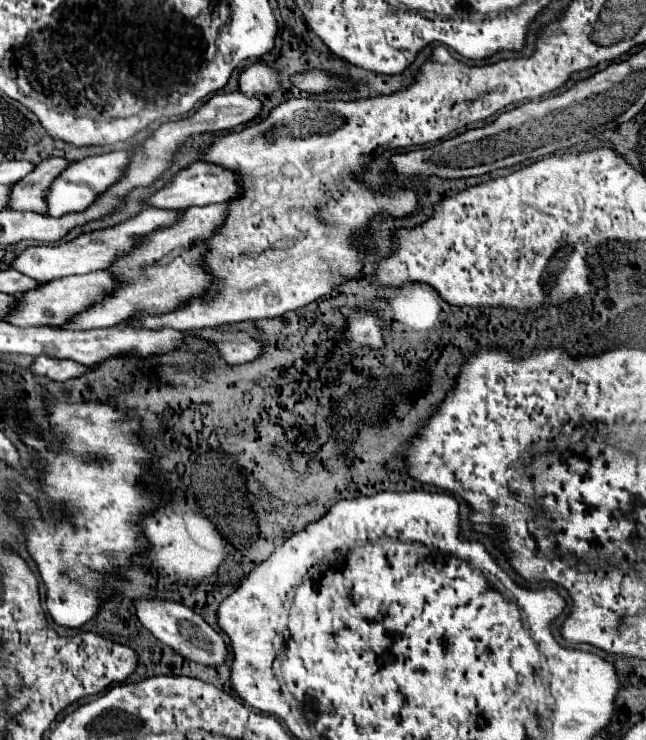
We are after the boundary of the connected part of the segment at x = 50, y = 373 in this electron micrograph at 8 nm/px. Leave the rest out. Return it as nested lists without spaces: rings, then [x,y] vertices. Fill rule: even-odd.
[[[38,356],[36,362],[30,366],[30,370],[38,376],[46,376],[56,382],[78,378],[78,376],[90,372],[88,366],[78,364],[74,360],[58,360],[58,358],[48,358],[48,356]]]

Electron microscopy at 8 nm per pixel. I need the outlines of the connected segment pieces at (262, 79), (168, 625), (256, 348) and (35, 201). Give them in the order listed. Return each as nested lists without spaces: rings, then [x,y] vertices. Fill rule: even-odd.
[[[254,64],[240,74],[240,90],[248,96],[270,94],[276,92],[278,88],[280,88],[278,72],[268,64]]]
[[[138,600],[136,602],[136,614],[138,620],[164,644],[168,644],[174,652],[182,654],[182,658],[202,664],[202,666],[222,666],[228,656],[228,646],[224,638],[210,628],[202,616],[192,612],[190,608],[178,604],[178,602],[166,602],[166,600]]]
[[[204,328],[198,330],[196,336],[208,344],[214,344],[220,358],[226,366],[240,366],[254,362],[264,354],[264,344],[254,340],[246,332],[232,332],[232,330],[218,330],[218,328]]]
[[[48,158],[40,162],[34,172],[30,172],[22,182],[12,186],[12,196],[10,196],[10,206],[14,210],[30,210],[30,212],[40,212],[48,214],[46,206],[46,192],[50,190],[54,178],[66,170],[70,162],[66,158]]]

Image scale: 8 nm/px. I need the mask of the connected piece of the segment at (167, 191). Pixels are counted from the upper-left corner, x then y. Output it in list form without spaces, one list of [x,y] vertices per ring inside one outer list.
[[[196,162],[196,164],[180,170],[174,176],[172,184],[168,184],[166,188],[162,188],[154,196],[150,196],[148,202],[156,208],[186,210],[190,206],[206,206],[206,204],[214,204],[214,202],[228,202],[228,198],[236,198],[238,192],[242,192],[242,190],[238,190],[238,180],[234,178],[234,174],[230,174],[228,170],[214,166],[214,164]]]

